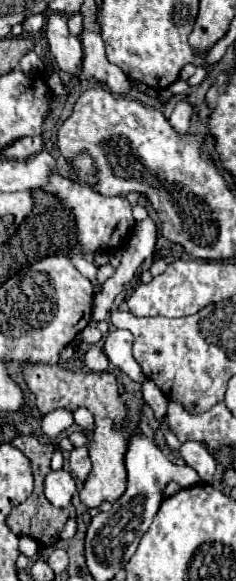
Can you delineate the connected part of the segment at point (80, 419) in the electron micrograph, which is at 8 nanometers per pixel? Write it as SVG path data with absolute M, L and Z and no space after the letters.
M80 407L80 409L74 411L74 423L84 431L92 431L94 429L94 417L86 407Z

